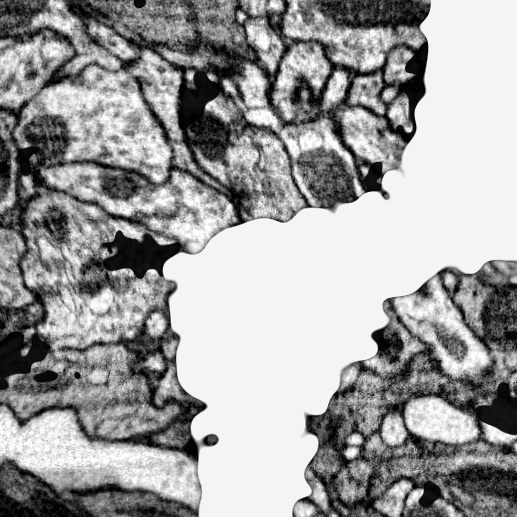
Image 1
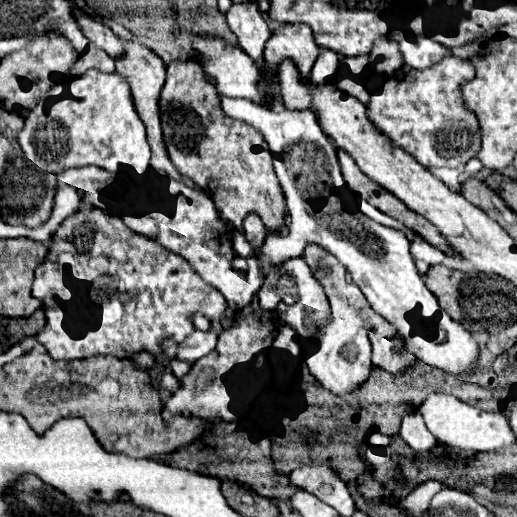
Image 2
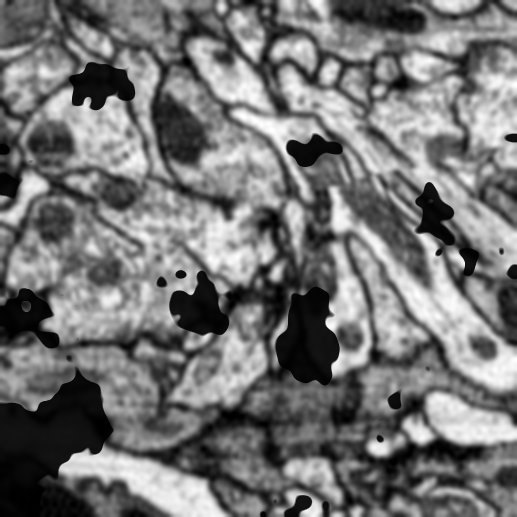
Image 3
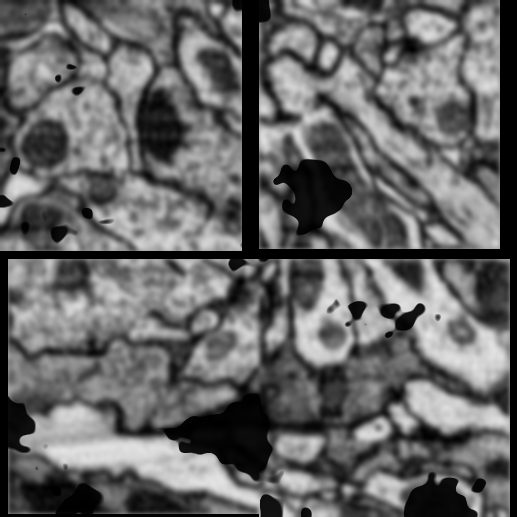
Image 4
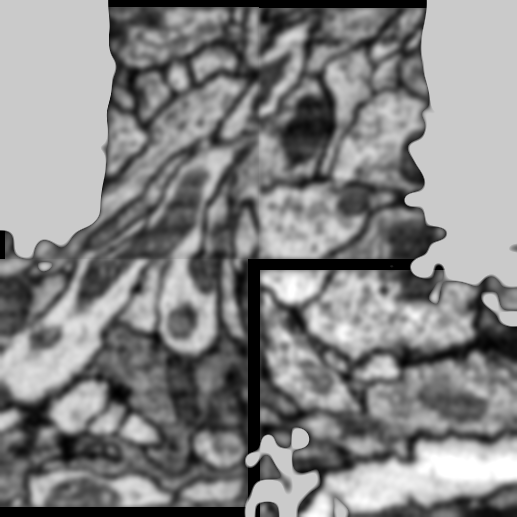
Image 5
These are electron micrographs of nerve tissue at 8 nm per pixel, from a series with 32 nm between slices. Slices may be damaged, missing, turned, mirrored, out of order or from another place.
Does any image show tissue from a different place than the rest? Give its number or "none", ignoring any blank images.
none

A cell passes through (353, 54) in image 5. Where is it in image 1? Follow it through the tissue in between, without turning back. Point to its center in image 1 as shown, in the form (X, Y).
(160, 78)

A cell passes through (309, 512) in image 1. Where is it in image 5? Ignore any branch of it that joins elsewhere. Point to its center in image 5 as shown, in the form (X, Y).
(227, 490)

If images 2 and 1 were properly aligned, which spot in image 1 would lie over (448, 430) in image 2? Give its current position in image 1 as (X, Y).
(424, 428)

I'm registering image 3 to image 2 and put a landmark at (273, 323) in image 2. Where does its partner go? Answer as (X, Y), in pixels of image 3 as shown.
(274, 306)

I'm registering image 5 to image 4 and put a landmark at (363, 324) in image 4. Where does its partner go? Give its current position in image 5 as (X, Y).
(149, 316)

